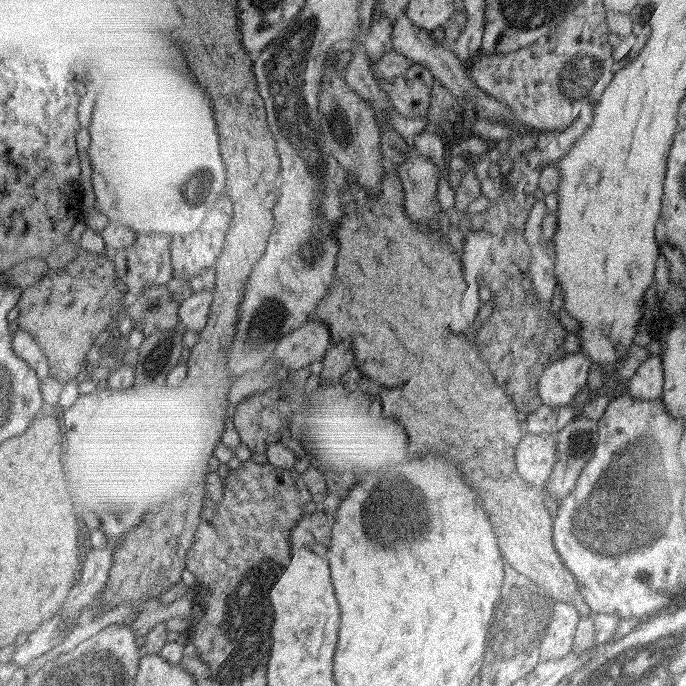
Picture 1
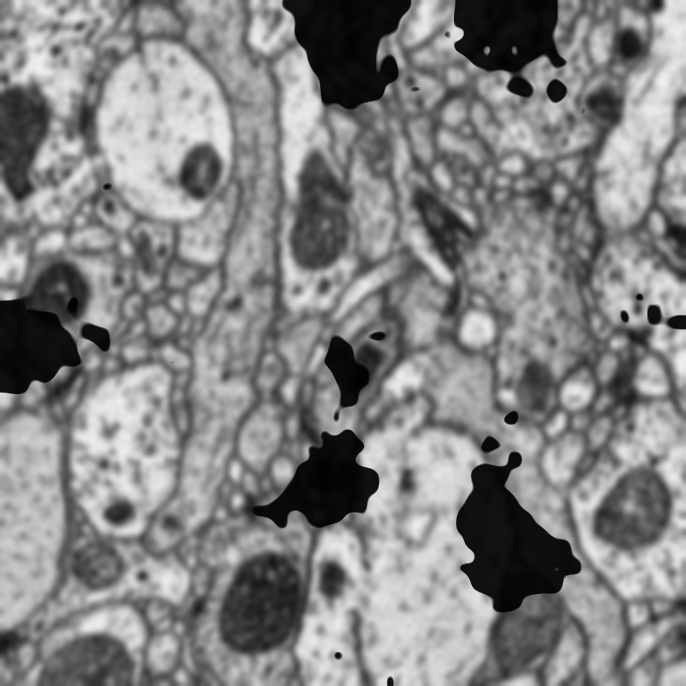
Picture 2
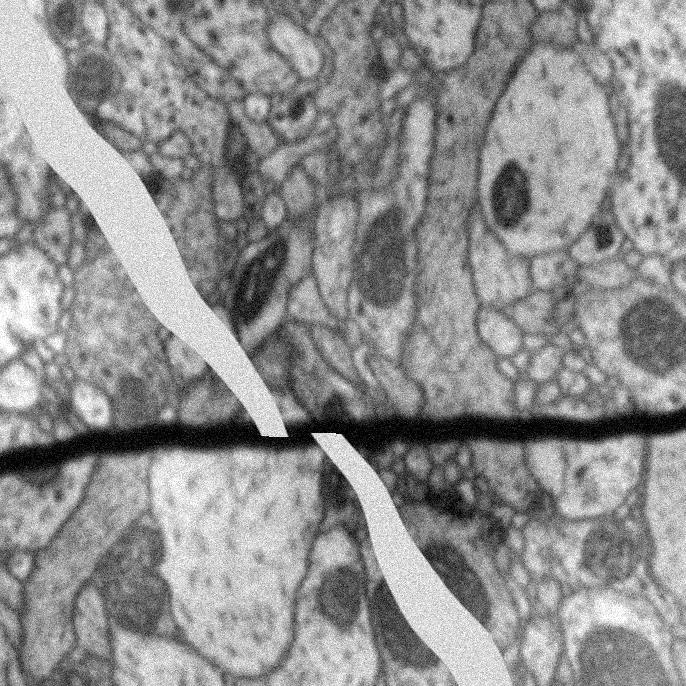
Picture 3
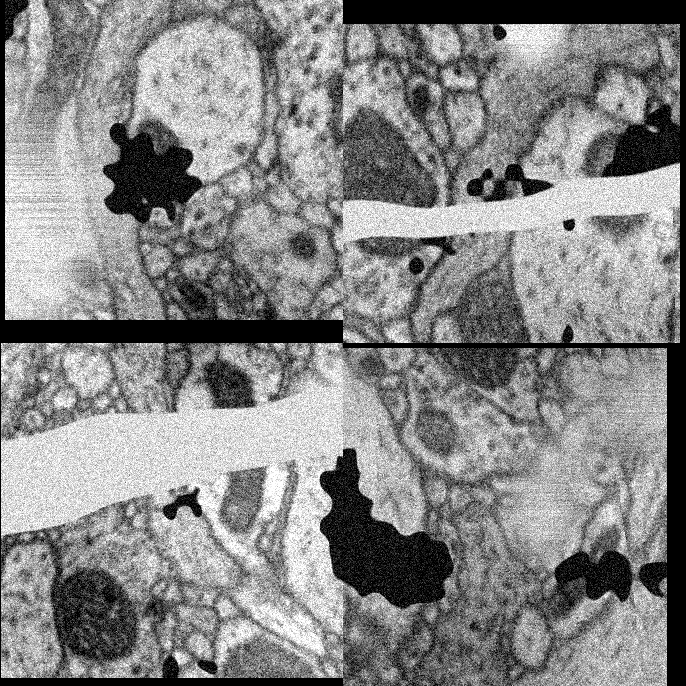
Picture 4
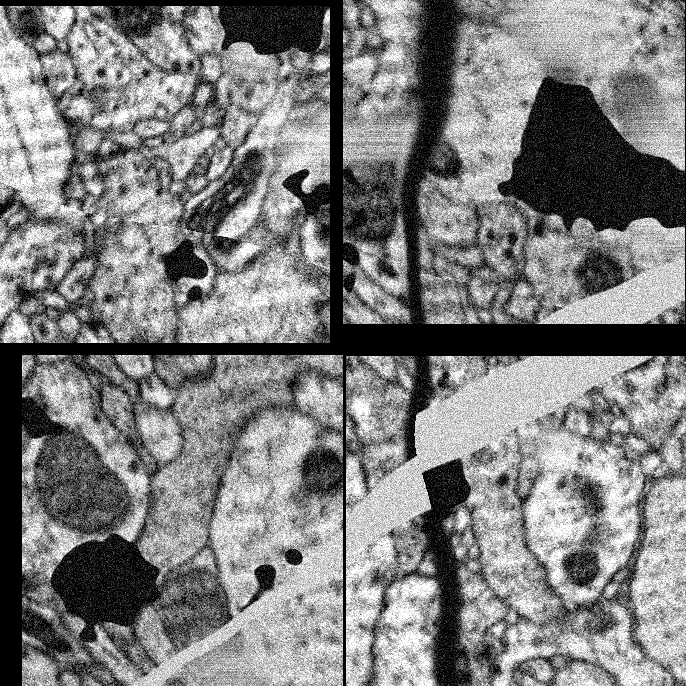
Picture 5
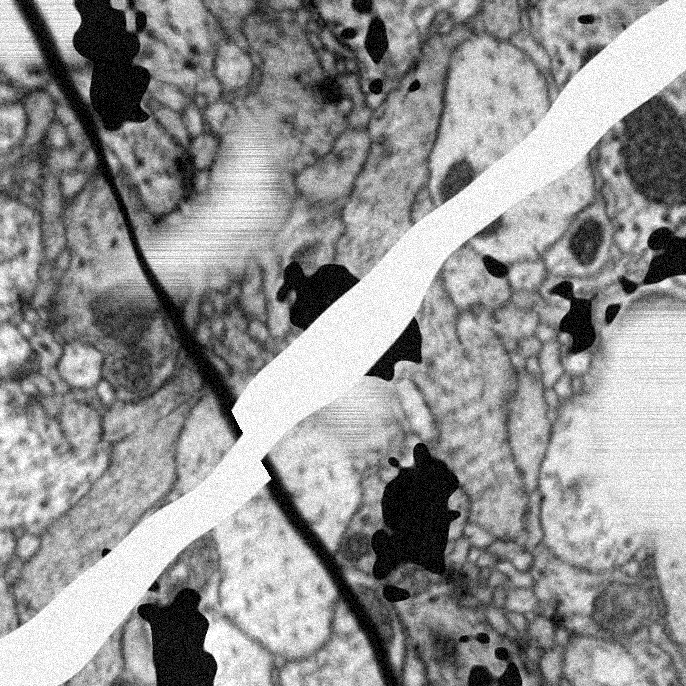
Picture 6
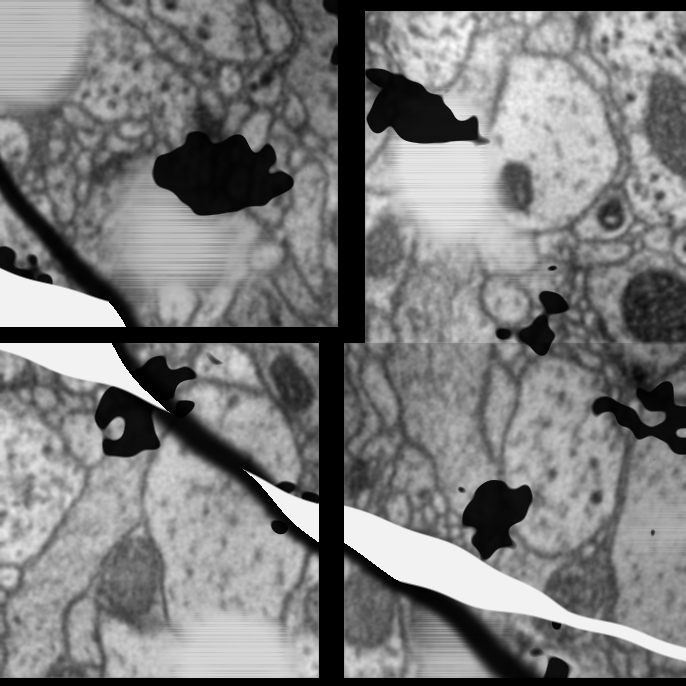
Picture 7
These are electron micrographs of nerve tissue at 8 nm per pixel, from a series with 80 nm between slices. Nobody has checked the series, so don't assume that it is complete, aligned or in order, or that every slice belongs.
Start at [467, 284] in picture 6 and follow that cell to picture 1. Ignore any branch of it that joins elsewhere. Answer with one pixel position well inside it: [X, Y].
[189, 253]

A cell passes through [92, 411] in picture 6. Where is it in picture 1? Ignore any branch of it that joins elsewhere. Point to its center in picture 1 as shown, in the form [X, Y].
[535, 455]

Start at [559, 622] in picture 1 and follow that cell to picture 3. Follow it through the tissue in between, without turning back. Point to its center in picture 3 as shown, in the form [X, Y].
[92, 624]

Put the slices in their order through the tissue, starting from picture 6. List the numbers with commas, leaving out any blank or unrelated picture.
6, 7, 3, 2, 5, 4, 1

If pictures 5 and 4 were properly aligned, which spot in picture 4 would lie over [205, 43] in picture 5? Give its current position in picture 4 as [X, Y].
[551, 403]

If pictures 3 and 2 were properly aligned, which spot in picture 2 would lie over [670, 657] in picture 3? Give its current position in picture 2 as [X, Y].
[38, 664]

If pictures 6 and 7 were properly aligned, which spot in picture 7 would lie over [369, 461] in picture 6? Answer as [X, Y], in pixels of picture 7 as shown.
[307, 425]

